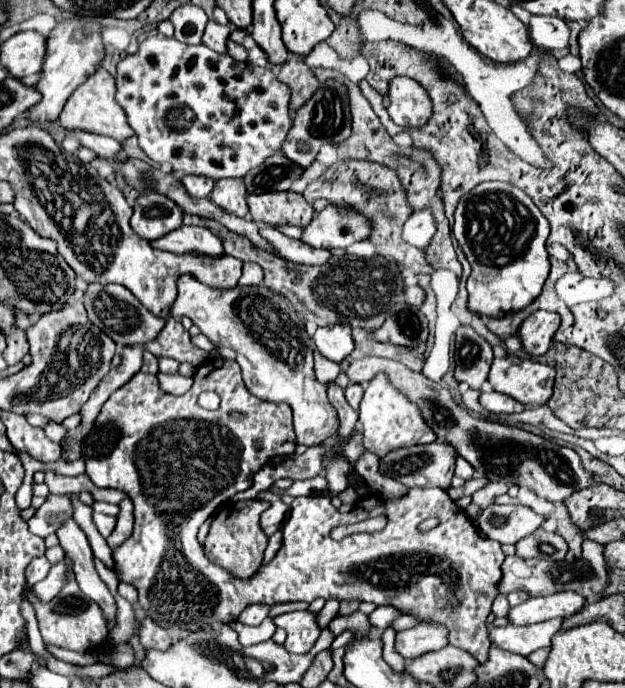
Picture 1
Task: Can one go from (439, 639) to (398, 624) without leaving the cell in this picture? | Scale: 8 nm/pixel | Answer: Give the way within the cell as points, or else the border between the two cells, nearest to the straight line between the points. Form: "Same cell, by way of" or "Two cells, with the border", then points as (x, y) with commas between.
Two cells, with the border (397, 633), (403, 632), (404, 630), (409, 630), (410, 628), (414, 628), (414, 626), (417, 626), (421, 622)

